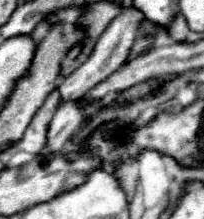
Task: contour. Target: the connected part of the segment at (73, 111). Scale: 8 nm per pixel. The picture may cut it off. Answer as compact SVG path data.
M69 101L67 105L59 105L57 113L53 115L49 127L47 127L47 143L45 147L51 153L61 153L65 143L69 141L71 133L75 133L79 129L79 125L83 123L83 117L87 117L87 113L91 113L91 109L95 109L95 105L101 105L103 101L95 101L89 103L87 107L77 107L75 101Z

